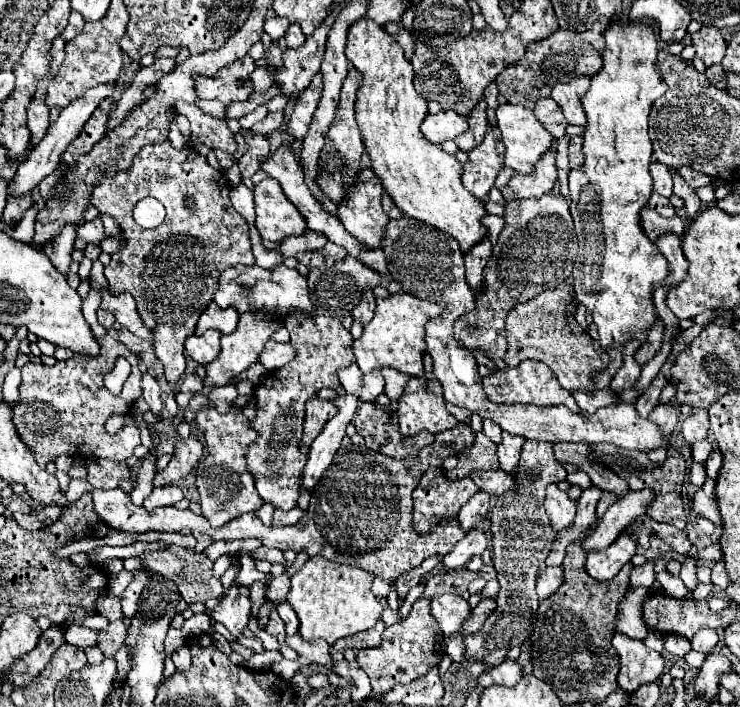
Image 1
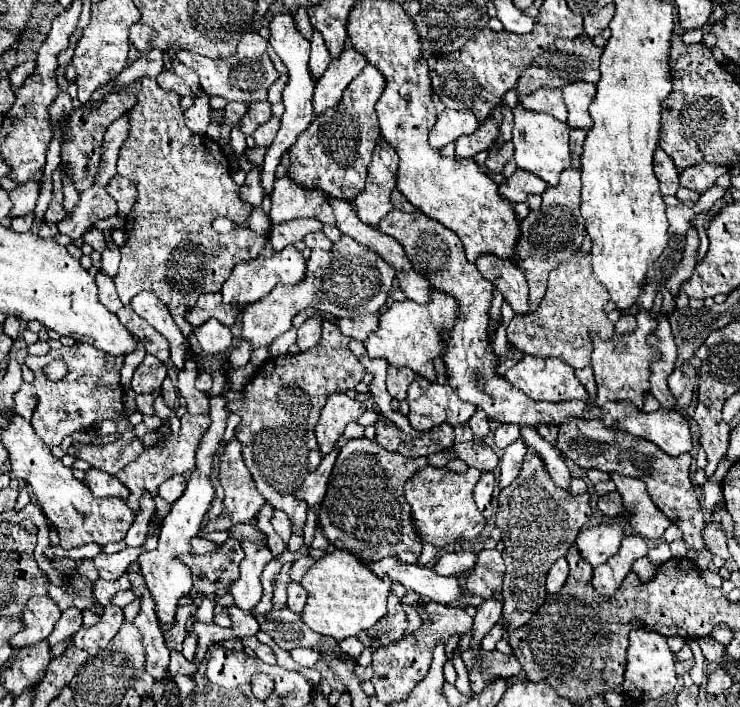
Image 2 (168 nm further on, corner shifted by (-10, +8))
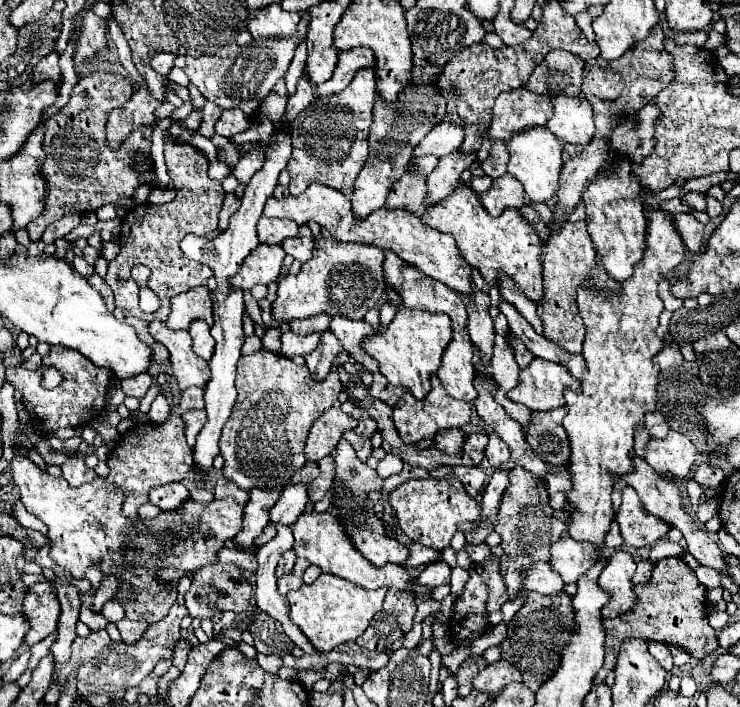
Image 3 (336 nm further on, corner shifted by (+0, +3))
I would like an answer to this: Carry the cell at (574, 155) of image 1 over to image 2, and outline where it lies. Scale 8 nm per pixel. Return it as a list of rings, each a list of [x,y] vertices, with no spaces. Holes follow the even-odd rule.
[[[571,129],[569,137],[571,137],[571,151],[573,151],[575,155],[583,153],[583,141],[585,141],[585,131],[581,131],[581,129]]]

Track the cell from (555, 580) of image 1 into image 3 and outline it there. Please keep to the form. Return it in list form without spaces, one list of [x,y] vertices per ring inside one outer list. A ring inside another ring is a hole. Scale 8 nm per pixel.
[[[539,562],[537,566],[531,566],[527,570],[525,590],[533,590],[543,596],[555,596],[563,590],[563,586],[565,586],[565,582],[561,582],[559,574],[555,570],[551,570],[551,566],[547,562]]]

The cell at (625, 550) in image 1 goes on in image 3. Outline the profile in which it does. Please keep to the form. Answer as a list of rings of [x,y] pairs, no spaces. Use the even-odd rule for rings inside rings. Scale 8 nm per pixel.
[[[617,550],[605,564],[605,570],[599,576],[599,588],[609,594],[609,602],[603,606],[603,618],[615,618],[625,614],[635,604],[631,576],[635,570],[635,562],[629,552]]]

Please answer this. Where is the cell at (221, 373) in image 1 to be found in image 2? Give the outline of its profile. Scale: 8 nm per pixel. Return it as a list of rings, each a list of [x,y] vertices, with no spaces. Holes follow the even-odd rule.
[[[341,235],[341,239],[337,243],[333,243],[333,251],[321,251],[321,249],[311,251],[311,257],[307,259],[307,273],[305,273],[303,281],[299,281],[299,285],[277,285],[271,293],[267,293],[267,297],[255,301],[255,305],[245,307],[243,339],[251,341],[255,349],[261,345],[271,345],[279,333],[285,333],[291,329],[293,317],[305,309],[319,309],[319,311],[335,315],[337,319],[359,317],[359,313],[377,313],[377,311],[381,311],[381,307],[387,301],[387,293],[393,285],[393,279],[395,279],[395,273],[383,257],[379,257],[375,251],[359,245],[349,235]]]

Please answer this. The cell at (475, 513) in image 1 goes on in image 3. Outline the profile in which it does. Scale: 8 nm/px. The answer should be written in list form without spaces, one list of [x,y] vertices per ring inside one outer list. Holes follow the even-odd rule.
[[[455,466],[453,476],[465,486],[465,492],[475,498],[485,482],[485,472],[479,466]]]

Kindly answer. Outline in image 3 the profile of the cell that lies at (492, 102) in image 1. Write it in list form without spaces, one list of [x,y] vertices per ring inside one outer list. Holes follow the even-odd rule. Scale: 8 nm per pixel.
[[[495,140],[491,150],[489,150],[489,156],[479,164],[483,168],[485,174],[497,178],[497,176],[503,176],[507,172],[507,162],[509,162],[509,154],[507,154],[507,146],[503,140]]]

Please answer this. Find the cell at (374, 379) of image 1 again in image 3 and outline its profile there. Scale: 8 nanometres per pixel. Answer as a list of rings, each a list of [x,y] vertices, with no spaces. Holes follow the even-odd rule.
[[[333,316],[329,329],[337,336],[343,344],[343,348],[355,358],[356,362],[365,366],[365,369],[372,374],[379,371],[377,361],[369,358],[360,347],[361,340],[373,332],[373,328],[367,322],[363,322],[363,320],[355,322],[355,320],[349,320],[343,316]]]

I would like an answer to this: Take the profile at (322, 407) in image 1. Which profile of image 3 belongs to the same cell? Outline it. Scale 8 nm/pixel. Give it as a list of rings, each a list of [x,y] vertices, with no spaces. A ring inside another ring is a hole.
[[[341,408],[325,410],[309,430],[307,444],[305,444],[307,460],[319,460],[329,456],[335,450],[337,442],[341,440],[343,432],[355,426],[357,426],[357,420],[341,412]]]

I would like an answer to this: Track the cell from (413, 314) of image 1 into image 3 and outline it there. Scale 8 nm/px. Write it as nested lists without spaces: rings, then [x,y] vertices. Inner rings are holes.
[[[401,308],[393,322],[381,332],[361,340],[361,348],[379,362],[381,374],[397,386],[407,388],[415,398],[425,398],[431,390],[429,376],[441,366],[441,354],[451,340],[451,318],[447,314],[425,314],[421,310]]]

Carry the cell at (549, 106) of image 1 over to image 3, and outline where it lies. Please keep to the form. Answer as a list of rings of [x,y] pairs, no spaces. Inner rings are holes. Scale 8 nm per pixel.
[[[523,88],[503,92],[495,100],[493,122],[489,128],[491,140],[509,140],[513,132],[529,126],[543,126],[553,116],[549,94],[535,94]]]

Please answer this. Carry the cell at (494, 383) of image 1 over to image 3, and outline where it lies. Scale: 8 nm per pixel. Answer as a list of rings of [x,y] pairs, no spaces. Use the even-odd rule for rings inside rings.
[[[535,358],[527,368],[519,372],[519,382],[507,396],[531,410],[547,412],[565,406],[565,388],[581,392],[581,382],[569,376],[561,364]]]

